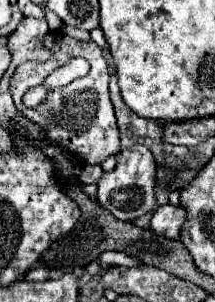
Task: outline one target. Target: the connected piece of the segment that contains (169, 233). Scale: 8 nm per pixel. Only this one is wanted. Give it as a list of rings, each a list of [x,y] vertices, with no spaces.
[[[161,205],[151,219],[151,231],[155,235],[163,235],[167,239],[179,239],[181,225],[185,221],[185,209],[173,207],[173,205]]]

